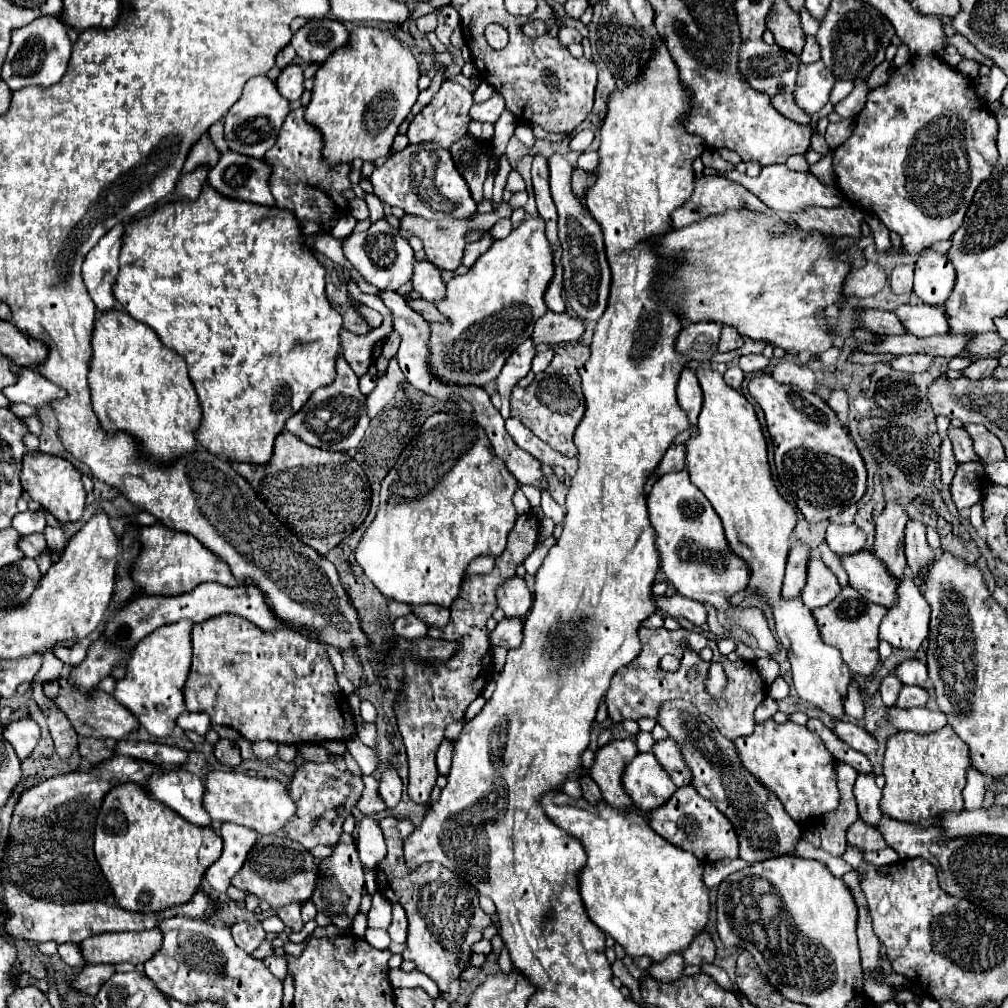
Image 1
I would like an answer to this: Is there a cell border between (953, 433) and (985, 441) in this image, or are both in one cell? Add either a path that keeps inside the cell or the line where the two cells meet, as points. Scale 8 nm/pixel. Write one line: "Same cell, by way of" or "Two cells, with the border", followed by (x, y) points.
Two cells, with the border (964, 428), (973, 441), (975, 454), (979, 456), (980, 461)

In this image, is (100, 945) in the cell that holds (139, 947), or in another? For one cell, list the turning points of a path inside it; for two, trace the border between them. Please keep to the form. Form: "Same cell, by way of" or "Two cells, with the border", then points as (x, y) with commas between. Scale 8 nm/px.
Same cell, by way of (120, 949)

